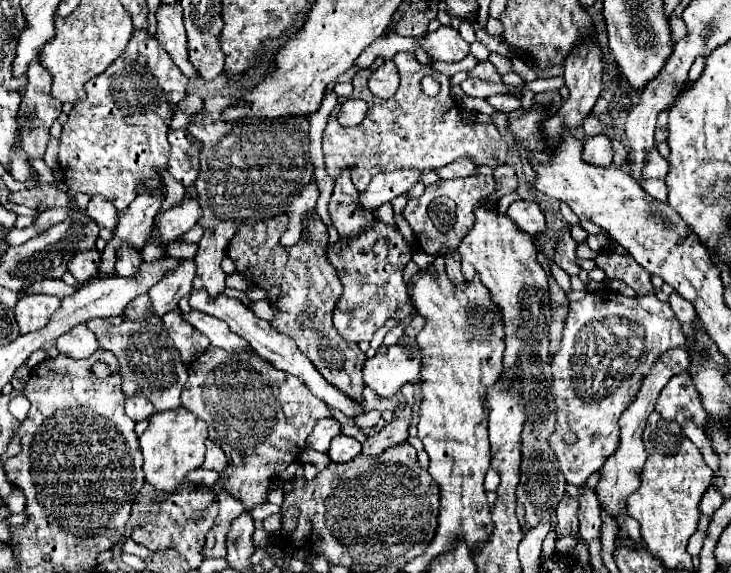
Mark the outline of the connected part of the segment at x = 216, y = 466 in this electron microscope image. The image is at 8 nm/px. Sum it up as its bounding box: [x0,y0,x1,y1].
[202,440,228,472]

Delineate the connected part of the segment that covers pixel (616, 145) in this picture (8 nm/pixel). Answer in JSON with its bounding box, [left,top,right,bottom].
[612,138,628,166]

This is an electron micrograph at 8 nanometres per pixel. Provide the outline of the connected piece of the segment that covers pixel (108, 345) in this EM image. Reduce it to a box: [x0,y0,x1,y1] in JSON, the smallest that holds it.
[86,318,186,412]

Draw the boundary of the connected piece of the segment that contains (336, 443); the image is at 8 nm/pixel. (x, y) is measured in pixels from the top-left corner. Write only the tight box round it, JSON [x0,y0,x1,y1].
[328,434,362,462]

